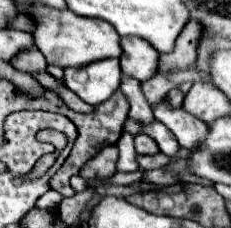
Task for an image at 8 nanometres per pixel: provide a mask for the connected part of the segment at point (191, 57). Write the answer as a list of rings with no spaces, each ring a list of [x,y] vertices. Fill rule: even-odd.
[[[190,21],[176,39],[176,45],[170,53],[160,55],[162,71],[172,69],[190,69],[196,61],[196,43],[200,39],[200,23]]]

